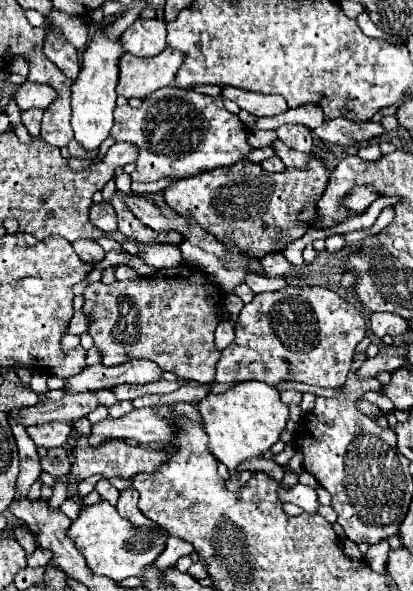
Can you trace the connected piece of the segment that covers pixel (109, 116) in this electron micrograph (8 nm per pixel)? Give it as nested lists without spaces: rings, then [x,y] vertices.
[[[99,28],[87,46],[83,54],[83,66],[79,72],[79,78],[71,86],[71,126],[75,130],[75,140],[87,150],[93,152],[101,146],[101,142],[109,136],[113,126],[113,110],[115,110],[115,86],[119,78],[119,56],[123,54],[123,48],[119,40],[111,42],[103,36],[103,30]]]

